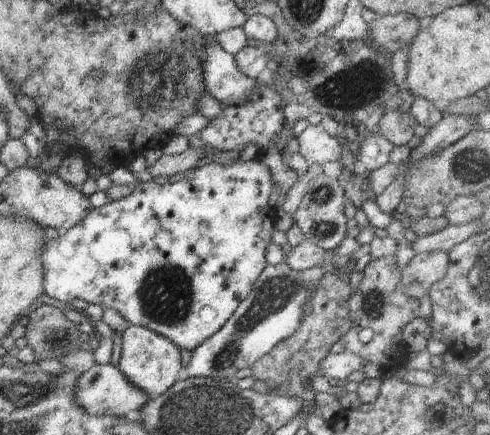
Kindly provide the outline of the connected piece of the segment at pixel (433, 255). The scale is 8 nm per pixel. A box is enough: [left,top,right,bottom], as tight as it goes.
[401,251,450,287]

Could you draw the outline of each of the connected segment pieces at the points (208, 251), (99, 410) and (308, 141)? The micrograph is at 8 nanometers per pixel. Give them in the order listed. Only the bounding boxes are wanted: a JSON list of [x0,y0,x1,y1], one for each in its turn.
[[40,159,275,353],[76,363,151,417],[299,123,342,165]]

